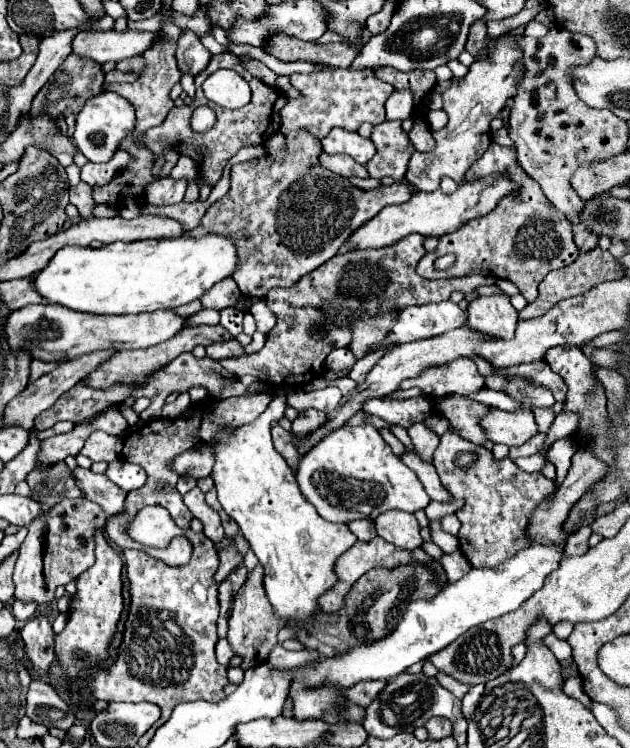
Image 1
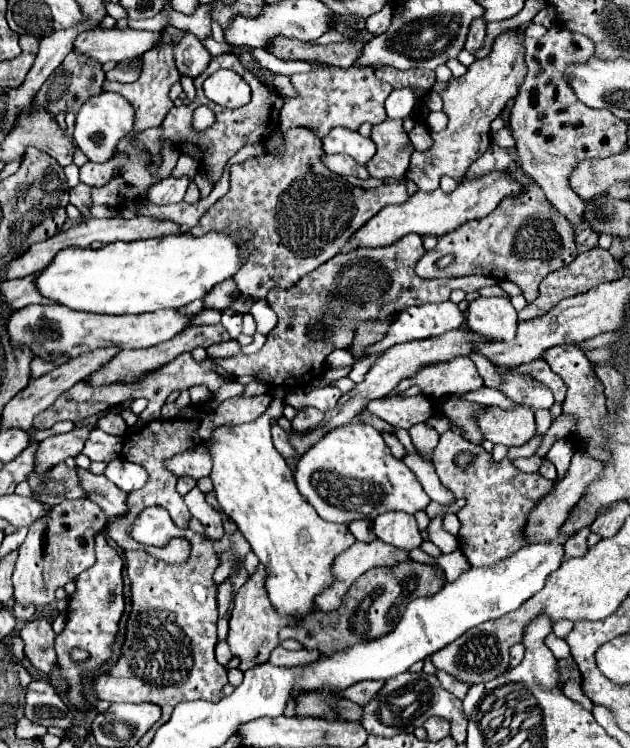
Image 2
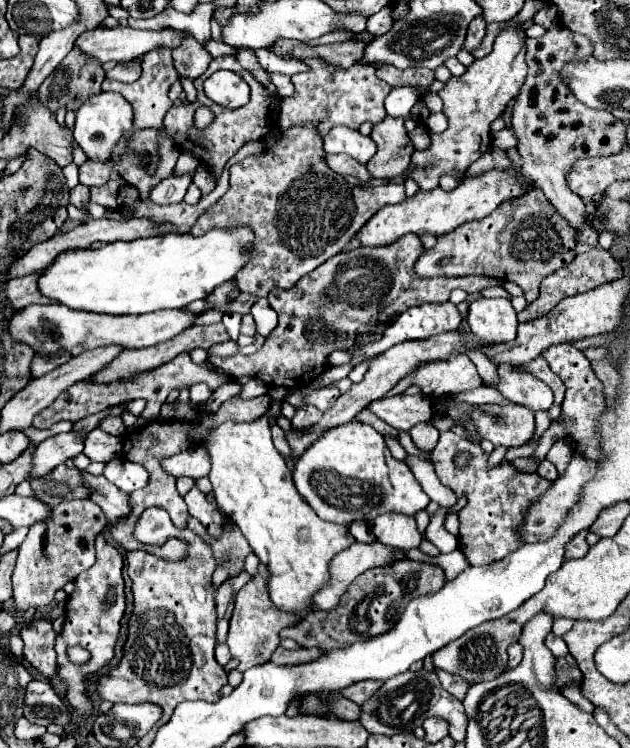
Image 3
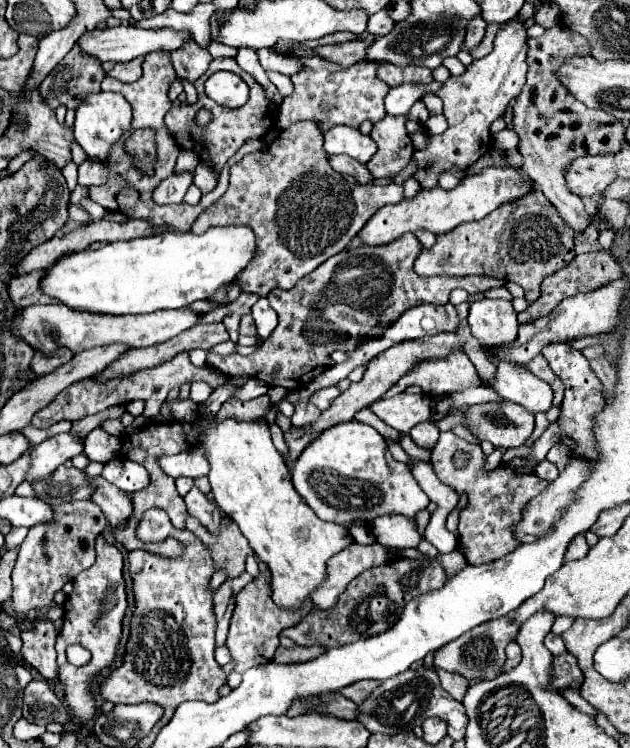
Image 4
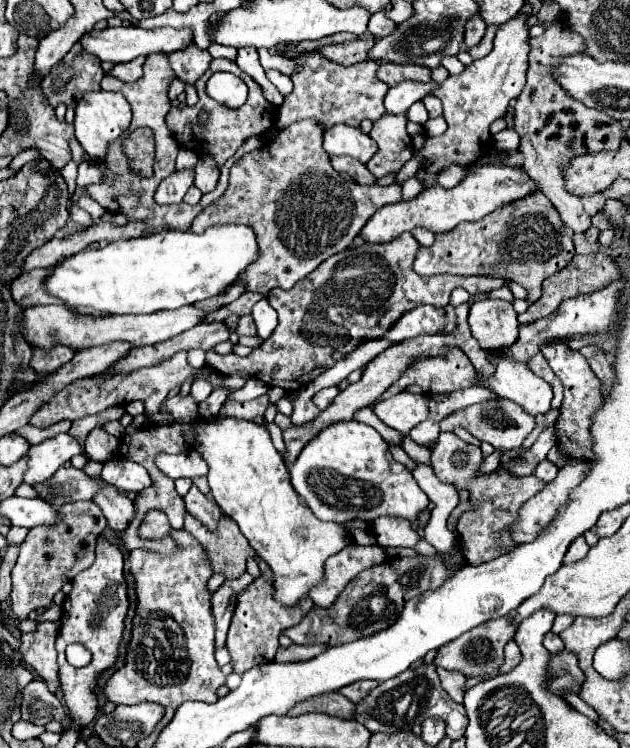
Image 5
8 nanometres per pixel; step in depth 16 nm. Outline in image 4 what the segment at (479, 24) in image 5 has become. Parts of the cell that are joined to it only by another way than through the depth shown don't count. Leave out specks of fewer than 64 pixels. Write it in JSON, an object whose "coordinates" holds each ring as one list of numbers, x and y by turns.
{"coordinates":[[474,16,468,26,466,26,466,40,464,40,464,48,472,50,474,46,480,44,480,40,484,38,486,32,486,22,480,16]]}

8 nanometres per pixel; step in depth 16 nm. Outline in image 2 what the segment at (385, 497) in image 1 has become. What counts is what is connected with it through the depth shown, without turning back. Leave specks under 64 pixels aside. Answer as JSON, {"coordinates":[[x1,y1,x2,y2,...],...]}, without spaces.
{"coordinates":[[344,424,324,434,300,456,294,468,294,480,300,494,312,504,318,516,338,524,376,518,390,510,414,514,424,510,430,502,414,472,402,460,392,456,382,434,370,424]]}

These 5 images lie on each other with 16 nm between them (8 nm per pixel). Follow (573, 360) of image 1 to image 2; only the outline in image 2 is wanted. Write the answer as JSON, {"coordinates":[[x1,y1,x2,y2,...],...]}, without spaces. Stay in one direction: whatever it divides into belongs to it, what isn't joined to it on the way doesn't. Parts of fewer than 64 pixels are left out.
{"coordinates":[[572,344,552,346,544,352,544,360,550,364,552,372,556,372,564,384,566,384,566,400,562,402,562,412,576,418,576,424,568,436,568,440,582,452,588,452,588,456,603,462,610,460,610,454,604,450,604,437,602,434,602,416,606,412,606,398,602,382,598,382,590,360,584,356,582,350,578,350]]}

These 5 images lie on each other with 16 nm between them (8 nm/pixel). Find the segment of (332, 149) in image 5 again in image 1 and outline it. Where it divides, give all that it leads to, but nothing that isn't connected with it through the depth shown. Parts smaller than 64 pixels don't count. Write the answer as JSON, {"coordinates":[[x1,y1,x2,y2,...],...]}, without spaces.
{"coordinates":[[334,128,322,140,322,148,326,154,348,154,358,164,366,164,376,154,370,138,362,138,358,132,348,132,344,128]]}

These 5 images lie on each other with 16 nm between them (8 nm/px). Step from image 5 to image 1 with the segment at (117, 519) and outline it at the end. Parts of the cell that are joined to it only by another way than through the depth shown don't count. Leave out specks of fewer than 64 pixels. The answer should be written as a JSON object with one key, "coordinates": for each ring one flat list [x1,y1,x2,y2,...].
{"coordinates":[[76,468,74,472,76,472,78,486,84,490,84,496,88,500,100,504,108,518,124,512,126,492,122,488,118,488,114,482,110,482,104,474,94,474,86,468]]}

